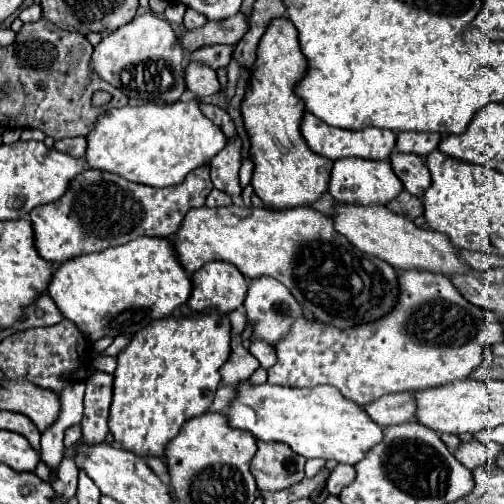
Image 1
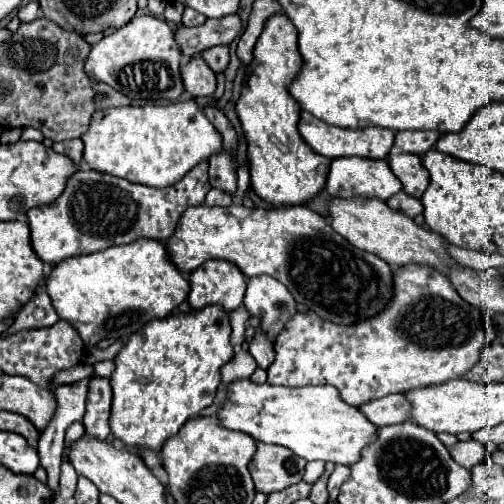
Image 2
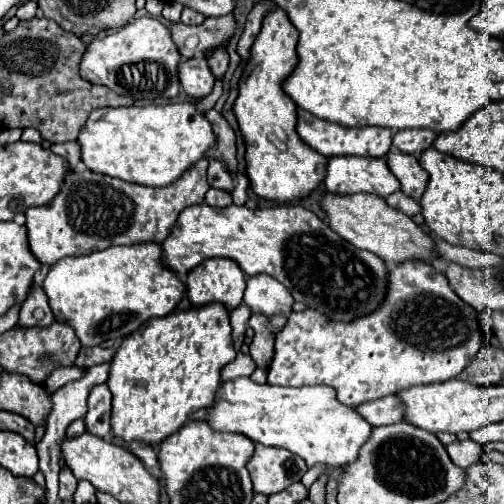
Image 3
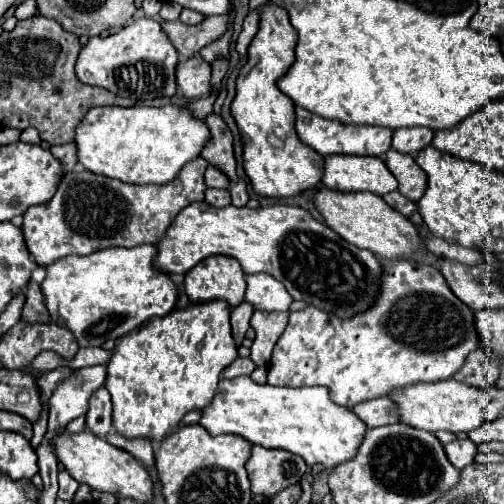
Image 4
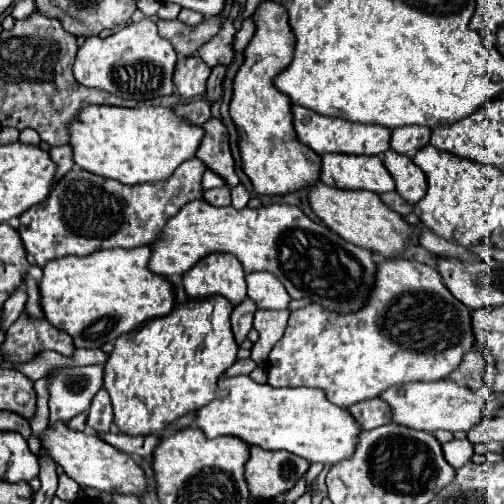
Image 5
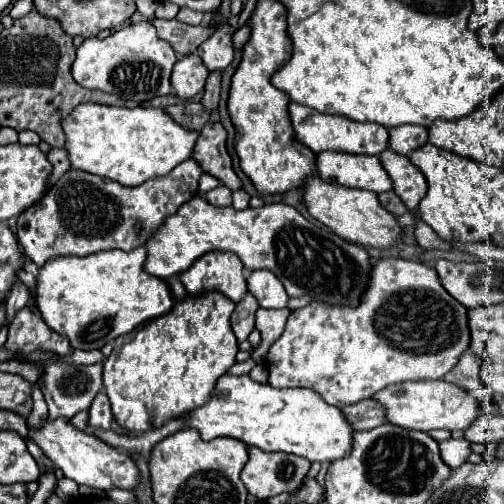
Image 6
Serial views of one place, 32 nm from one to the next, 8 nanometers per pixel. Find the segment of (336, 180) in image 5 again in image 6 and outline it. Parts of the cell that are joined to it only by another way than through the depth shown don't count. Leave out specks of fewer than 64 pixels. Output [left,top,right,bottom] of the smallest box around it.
[316,152,392,194]

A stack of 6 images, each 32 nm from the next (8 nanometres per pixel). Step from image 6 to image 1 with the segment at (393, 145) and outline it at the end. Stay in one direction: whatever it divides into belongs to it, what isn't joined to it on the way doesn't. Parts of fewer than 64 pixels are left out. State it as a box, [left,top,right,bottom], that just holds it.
[396,132,442,156]

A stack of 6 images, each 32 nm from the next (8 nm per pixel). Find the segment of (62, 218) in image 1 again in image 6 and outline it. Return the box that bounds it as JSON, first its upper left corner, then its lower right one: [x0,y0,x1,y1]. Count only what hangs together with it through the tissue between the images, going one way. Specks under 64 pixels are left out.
[18,160,202,266]

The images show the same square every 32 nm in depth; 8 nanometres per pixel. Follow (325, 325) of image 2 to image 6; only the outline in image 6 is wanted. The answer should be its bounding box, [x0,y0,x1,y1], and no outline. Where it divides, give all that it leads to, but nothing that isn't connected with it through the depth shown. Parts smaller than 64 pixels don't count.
[266,256,468,408]

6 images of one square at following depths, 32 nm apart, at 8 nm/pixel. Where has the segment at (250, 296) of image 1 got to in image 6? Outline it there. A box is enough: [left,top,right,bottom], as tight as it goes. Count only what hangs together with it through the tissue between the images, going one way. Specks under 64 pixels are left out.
[248,270,288,308]

